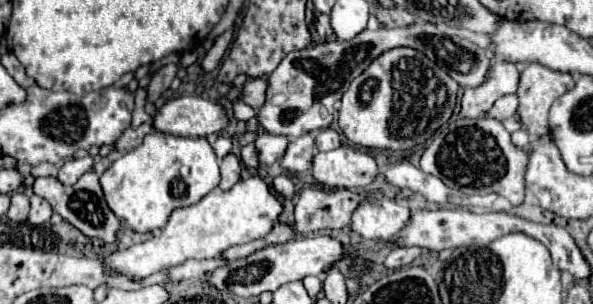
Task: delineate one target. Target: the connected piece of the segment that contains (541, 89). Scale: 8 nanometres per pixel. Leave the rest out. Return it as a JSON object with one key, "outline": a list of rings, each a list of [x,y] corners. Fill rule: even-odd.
{"outline":[[[527,64],[519,78],[519,118],[531,136],[549,132],[549,108],[555,98],[575,86],[571,74],[555,72],[541,64]]]}

